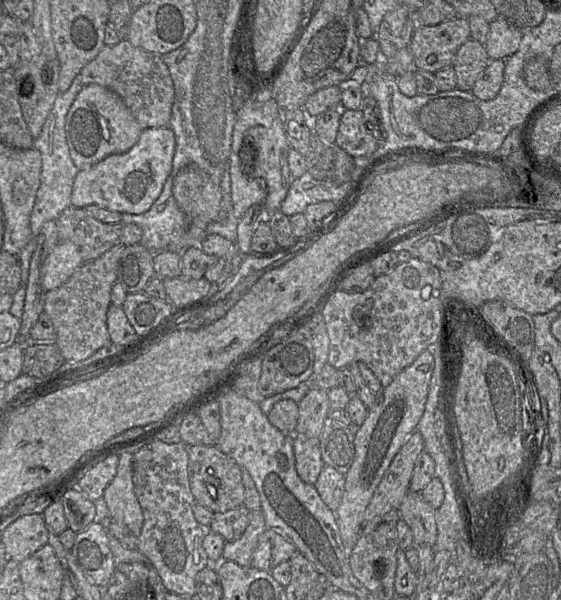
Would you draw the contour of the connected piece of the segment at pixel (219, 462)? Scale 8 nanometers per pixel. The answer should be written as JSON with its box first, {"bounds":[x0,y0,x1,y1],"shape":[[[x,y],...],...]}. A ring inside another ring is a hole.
{"bounds":[188,444,245,512],"shape":[[[215,444],[188,447],[188,477],[195,503],[212,512],[226,512],[244,506],[245,489],[241,467]]]}

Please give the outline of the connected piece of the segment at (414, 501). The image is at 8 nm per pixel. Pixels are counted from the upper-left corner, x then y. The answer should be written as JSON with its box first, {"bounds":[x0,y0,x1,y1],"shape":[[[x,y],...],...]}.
{"bounds":[398,491,437,547],"shape":[[[408,491],[398,510],[400,518],[413,533],[413,546],[426,544],[434,547],[437,539],[436,510],[423,500],[421,493]]]}

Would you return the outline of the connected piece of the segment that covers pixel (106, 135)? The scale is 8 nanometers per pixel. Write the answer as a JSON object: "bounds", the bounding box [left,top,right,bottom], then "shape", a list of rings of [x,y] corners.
{"bounds":[66,84,143,170],"shape":[[[99,84],[85,85],[77,94],[66,117],[66,139],[78,170],[88,169],[112,154],[129,151],[143,130],[123,99]]]}

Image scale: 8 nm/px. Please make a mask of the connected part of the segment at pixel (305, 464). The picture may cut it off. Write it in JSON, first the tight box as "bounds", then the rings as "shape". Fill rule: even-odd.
{"bounds":[293,434,324,485],"shape":[[[293,434],[295,468],[301,480],[314,485],[324,466],[319,438],[309,438],[304,434]]]}

